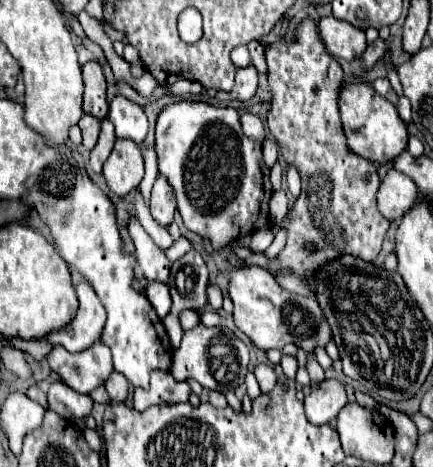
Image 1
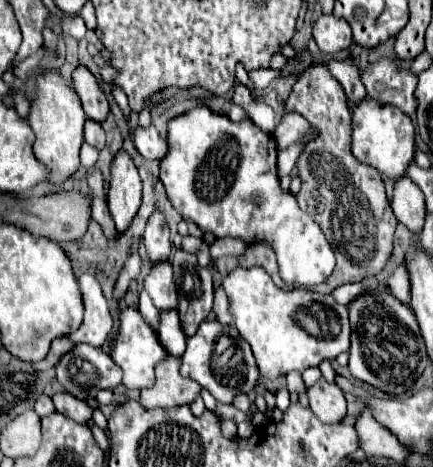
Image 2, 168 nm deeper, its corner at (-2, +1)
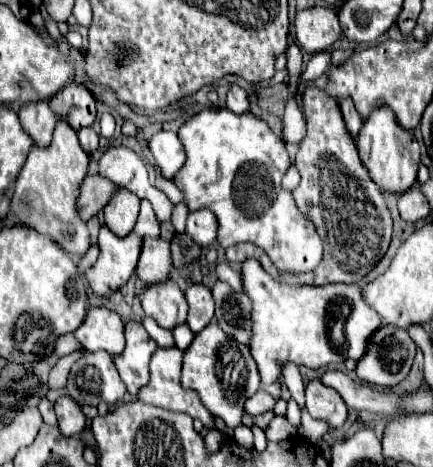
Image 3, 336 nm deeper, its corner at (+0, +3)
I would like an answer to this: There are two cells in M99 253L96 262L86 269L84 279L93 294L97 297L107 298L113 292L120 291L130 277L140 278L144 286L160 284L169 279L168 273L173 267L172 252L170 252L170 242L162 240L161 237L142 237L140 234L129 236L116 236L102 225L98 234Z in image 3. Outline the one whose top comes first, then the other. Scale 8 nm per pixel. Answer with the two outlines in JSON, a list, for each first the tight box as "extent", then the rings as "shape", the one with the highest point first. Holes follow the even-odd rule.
[{"extent":[84,225,143,298],"shape":[[[102,225],[97,241],[100,254],[96,262],[86,269],[84,279],[96,297],[107,298],[120,291],[135,273],[143,237],[135,233],[116,236]]]},{"extent":[135,237,173,286],"shape":[[[143,237],[142,251],[135,270],[144,286],[160,284],[169,279],[168,273],[173,267],[170,242],[161,237]]]}]

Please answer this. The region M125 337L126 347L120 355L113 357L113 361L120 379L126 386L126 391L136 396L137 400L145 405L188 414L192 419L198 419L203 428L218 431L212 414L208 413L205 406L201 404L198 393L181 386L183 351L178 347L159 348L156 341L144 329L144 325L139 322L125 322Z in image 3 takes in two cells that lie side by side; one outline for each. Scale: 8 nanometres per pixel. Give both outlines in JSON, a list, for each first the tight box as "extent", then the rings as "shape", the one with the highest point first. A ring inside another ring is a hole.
[{"extent":[113,322,158,397],"shape":[[[125,322],[125,337],[126,347],[113,361],[126,391],[137,397],[140,389],[149,384],[150,362],[158,345],[139,322]]]},{"extent":[137,347,218,431],"shape":[[[158,347],[150,362],[149,384],[140,389],[139,394],[137,395],[137,400],[145,403],[145,405],[165,408],[165,410],[171,412],[188,414],[192,419],[198,419],[200,423],[202,423],[203,428],[208,428],[208,430],[211,431],[218,431],[216,422],[214,421],[214,418],[212,418],[212,414],[208,413],[205,406],[201,404],[198,393],[181,386],[180,377],[182,361],[183,351],[178,349],[178,347]]]}]

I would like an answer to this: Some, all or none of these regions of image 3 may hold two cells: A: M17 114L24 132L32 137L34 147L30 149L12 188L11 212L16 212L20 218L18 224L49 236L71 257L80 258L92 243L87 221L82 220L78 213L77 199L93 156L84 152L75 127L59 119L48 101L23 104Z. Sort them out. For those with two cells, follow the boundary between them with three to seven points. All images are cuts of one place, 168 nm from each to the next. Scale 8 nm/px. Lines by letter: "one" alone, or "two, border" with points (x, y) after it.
A: two, border (58, 118), (53, 127), (50, 143), (46, 147), (34, 146)

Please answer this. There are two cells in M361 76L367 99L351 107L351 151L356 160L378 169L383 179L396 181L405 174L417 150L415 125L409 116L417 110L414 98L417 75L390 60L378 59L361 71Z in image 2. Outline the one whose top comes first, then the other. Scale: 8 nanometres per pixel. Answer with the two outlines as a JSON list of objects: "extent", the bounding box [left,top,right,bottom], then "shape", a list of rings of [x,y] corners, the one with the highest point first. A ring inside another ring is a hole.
[{"extent":[361,59,417,114],"shape":[[[378,59],[361,71],[361,76],[367,97],[400,108],[405,114],[415,114],[417,75],[396,66],[390,60]]]},{"extent":[351,97,417,181],"shape":[[[367,97],[351,107],[351,151],[356,160],[368,164],[380,172],[383,179],[396,181],[403,176],[413,162],[417,145],[415,125],[408,114],[392,105],[381,104]]]}]

